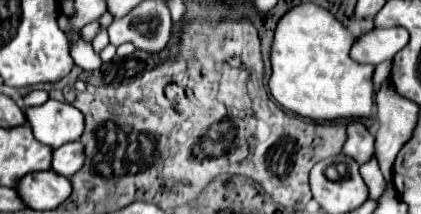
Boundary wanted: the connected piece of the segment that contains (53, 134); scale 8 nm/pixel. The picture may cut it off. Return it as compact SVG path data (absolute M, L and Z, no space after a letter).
M49 99L43 105L27 107L25 117L33 135L53 149L77 141L83 133L83 113L65 101Z

